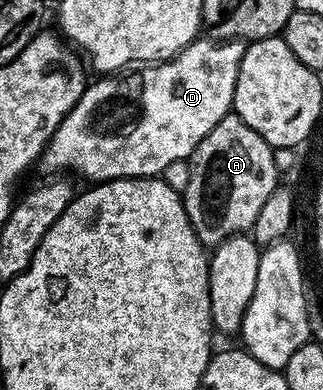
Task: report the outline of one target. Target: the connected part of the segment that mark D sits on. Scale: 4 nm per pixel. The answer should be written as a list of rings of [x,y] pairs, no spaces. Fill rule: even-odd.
[[[196,38],[185,51],[178,52],[167,63],[144,65],[127,73],[97,78],[100,79],[97,83],[89,82],[74,109],[70,109],[48,142],[42,156],[42,167],[52,171],[48,173],[77,171],[92,179],[88,181],[107,181],[156,177],[163,173],[170,161],[188,159],[206,133],[210,133],[210,129],[214,129],[214,125],[232,111],[234,85],[238,81],[238,69],[245,49],[245,44],[240,41],[215,43],[204,38]]]

